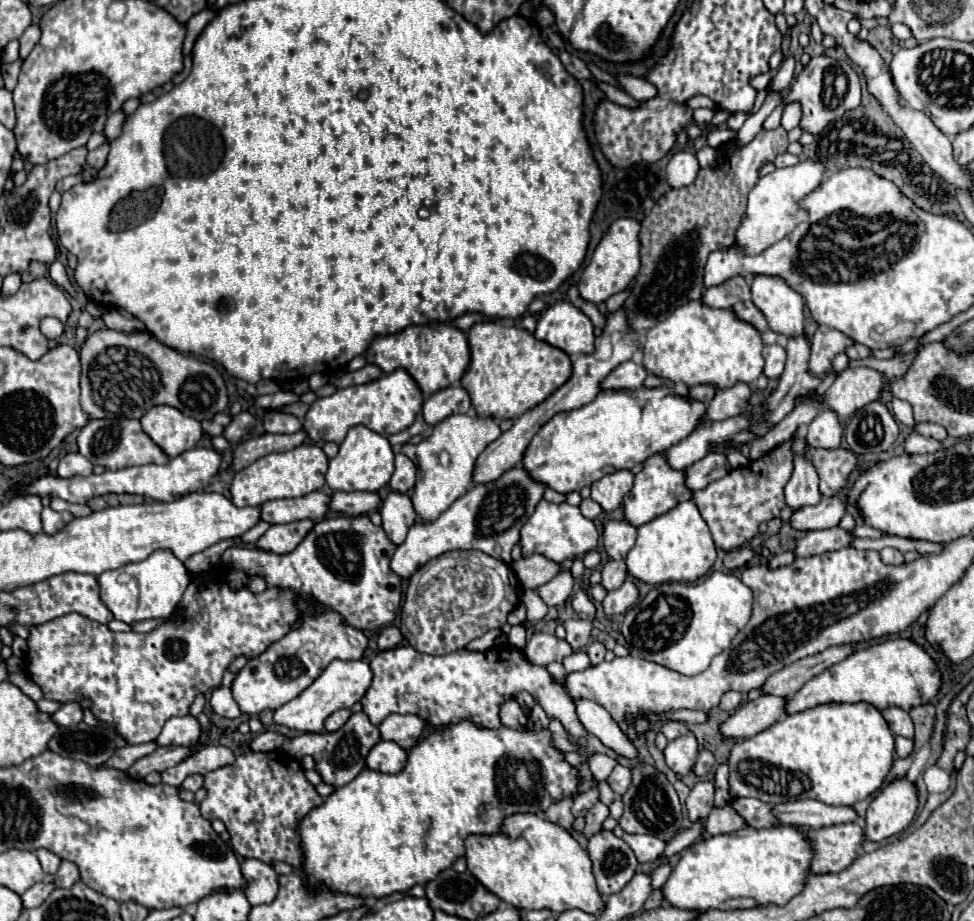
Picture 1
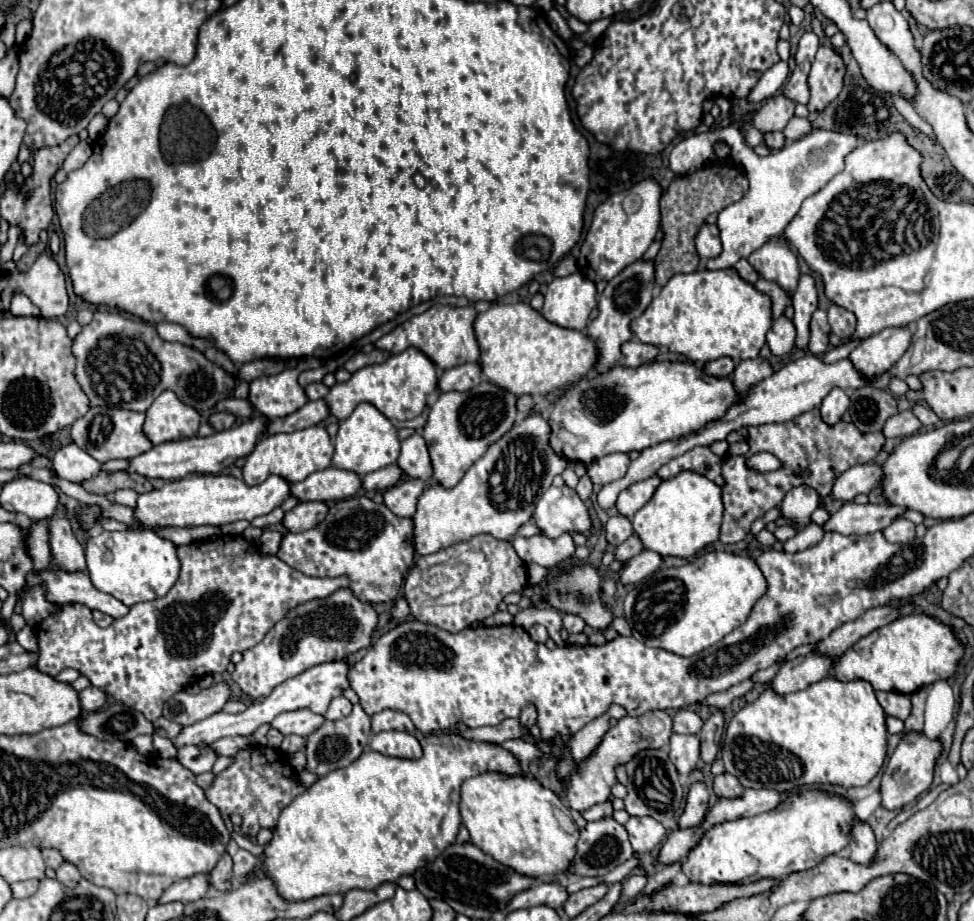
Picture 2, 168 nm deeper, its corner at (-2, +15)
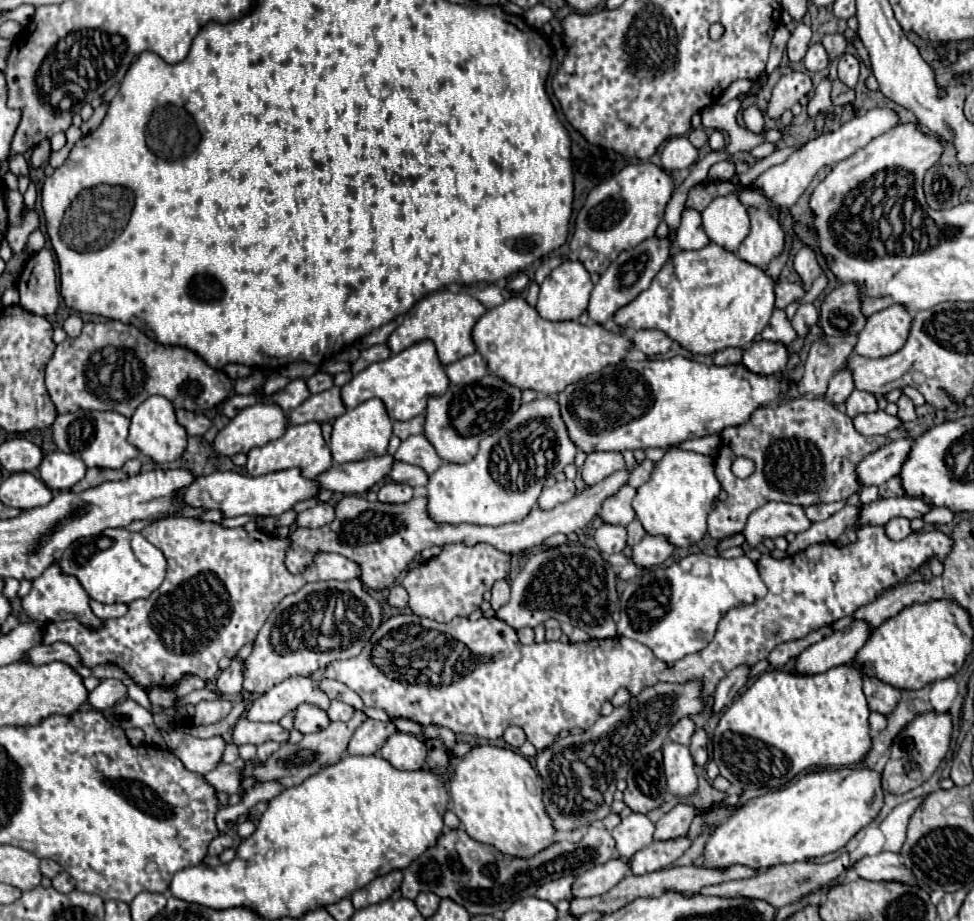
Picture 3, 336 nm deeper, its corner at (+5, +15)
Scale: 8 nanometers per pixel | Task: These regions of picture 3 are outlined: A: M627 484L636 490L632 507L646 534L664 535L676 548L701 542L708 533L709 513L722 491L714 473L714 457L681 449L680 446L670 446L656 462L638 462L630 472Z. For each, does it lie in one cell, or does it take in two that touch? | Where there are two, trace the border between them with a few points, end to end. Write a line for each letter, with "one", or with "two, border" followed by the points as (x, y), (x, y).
A: two, border (655, 462), (646, 481), (635, 489)

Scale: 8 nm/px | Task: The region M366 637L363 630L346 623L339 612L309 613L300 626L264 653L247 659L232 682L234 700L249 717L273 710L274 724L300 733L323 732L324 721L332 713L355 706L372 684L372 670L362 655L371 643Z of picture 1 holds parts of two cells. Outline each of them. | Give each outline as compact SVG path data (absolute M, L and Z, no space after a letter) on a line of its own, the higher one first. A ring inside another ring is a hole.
M326 610L320 615L309 613L300 626L276 640L264 653L247 659L246 665L235 674L232 682L234 700L242 713L249 717L265 710L276 710L308 688L332 661L364 659L365 655L362 654L371 643L366 637L363 630L346 623L339 612Z
M334 660L323 670L322 674L305 688L294 700L286 702L280 708L273 710L274 724L286 726L300 733L315 733L325 731L324 721L340 709L350 709L359 703L366 690L372 684L372 670L368 660Z

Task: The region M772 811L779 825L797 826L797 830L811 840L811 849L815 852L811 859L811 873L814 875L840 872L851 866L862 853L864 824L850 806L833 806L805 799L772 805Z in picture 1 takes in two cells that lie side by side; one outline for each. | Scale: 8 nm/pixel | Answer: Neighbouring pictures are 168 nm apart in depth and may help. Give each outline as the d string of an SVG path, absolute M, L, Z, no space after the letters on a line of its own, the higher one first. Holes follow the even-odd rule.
M796 800L772 805L779 825L825 828L835 824L859 823L858 813L850 806L833 806L819 800Z
M847 823L813 829L797 826L806 839L811 840L815 852L811 859L811 873L837 873L848 868L862 853L865 842L864 824Z

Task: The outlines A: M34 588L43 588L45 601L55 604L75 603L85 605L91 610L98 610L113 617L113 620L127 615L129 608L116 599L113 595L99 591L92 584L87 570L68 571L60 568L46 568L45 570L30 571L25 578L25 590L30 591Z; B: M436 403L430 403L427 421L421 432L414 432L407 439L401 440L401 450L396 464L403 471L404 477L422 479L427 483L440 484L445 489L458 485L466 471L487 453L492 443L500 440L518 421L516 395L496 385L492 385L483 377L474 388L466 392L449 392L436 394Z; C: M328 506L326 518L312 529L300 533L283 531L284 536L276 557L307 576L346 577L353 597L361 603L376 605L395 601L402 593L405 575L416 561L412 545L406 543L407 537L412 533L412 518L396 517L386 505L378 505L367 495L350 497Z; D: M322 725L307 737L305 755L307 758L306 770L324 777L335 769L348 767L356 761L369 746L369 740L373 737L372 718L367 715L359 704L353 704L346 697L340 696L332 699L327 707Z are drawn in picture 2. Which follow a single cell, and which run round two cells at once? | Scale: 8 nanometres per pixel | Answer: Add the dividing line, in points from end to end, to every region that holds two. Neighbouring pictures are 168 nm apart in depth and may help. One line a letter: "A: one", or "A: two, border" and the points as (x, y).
A: one
B: two, border (420, 433), (430, 461), (430, 479), (432, 482)
C: one
D: two, border (353, 704), (346, 716), (335, 720), (325, 720)

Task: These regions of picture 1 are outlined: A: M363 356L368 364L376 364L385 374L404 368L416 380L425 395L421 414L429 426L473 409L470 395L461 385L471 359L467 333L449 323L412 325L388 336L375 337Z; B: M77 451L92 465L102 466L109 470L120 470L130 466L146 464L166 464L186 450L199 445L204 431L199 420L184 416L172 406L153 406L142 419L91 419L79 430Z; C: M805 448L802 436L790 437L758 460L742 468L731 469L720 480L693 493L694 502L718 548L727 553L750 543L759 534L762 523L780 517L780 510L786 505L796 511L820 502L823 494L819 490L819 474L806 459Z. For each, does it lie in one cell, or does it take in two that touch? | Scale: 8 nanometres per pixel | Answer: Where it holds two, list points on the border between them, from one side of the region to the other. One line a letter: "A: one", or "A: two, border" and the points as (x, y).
A: two, border (460, 385), (442, 387), (425, 397)
B: two, border (139, 419), (138, 421), (143, 431), (169, 457)
C: two, border (794, 438), (792, 441), (795, 453), (793, 467), (783, 487), (786, 504)

